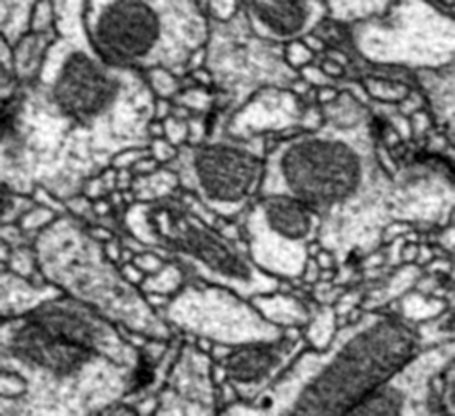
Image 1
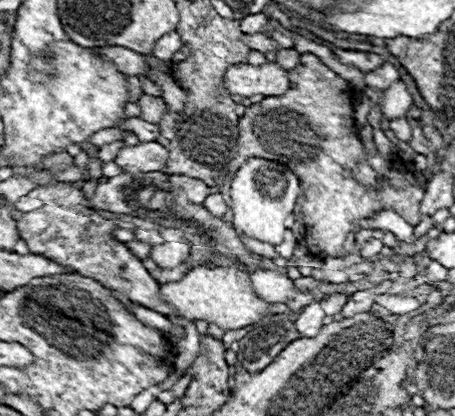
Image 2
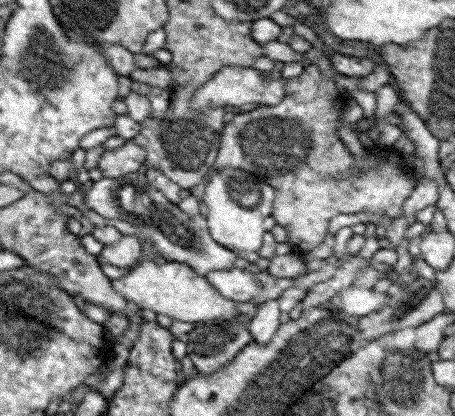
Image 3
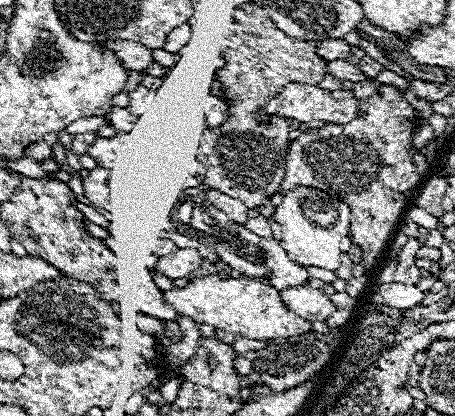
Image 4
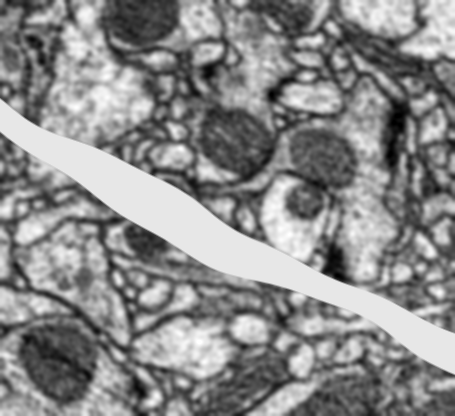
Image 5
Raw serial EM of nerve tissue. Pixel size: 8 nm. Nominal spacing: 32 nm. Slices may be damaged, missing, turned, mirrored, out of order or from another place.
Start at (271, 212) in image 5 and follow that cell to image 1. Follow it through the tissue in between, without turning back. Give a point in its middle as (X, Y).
(280, 232)

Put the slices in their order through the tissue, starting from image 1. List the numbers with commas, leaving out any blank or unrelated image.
1, 3, 4, 2, 5

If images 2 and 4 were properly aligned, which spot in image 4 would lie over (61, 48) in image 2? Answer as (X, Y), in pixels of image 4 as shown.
(57, 44)

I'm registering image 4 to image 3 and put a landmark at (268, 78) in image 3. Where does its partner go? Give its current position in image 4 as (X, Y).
(337, 98)

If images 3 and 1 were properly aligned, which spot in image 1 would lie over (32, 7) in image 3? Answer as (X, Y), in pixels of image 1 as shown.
(70, 36)

